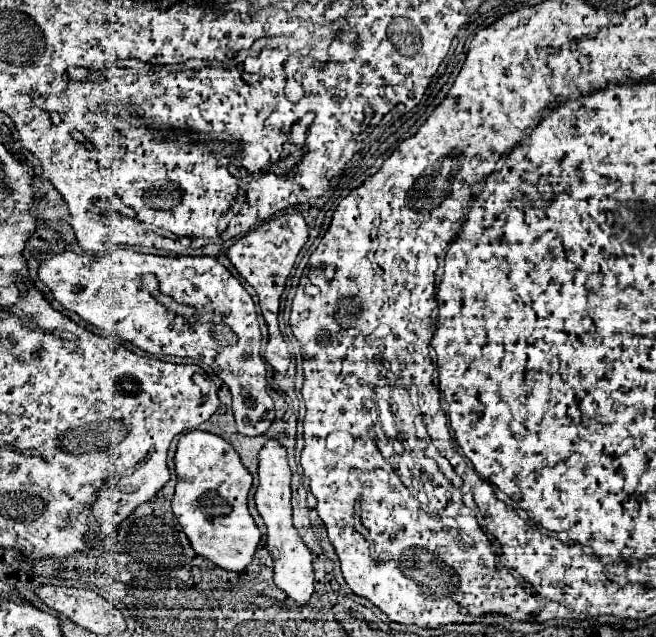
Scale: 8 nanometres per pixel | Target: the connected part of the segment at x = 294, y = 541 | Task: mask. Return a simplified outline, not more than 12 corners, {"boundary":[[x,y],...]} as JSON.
{"boundary":[[269,438],[255,504],[275,584],[309,604],[313,554],[291,520],[291,470]]}

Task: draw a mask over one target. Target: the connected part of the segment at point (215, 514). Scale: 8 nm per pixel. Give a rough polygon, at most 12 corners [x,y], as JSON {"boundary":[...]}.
{"boundary":[[221,436],[175,454],[173,512],[193,550],[245,570],[261,532],[253,476]]}

